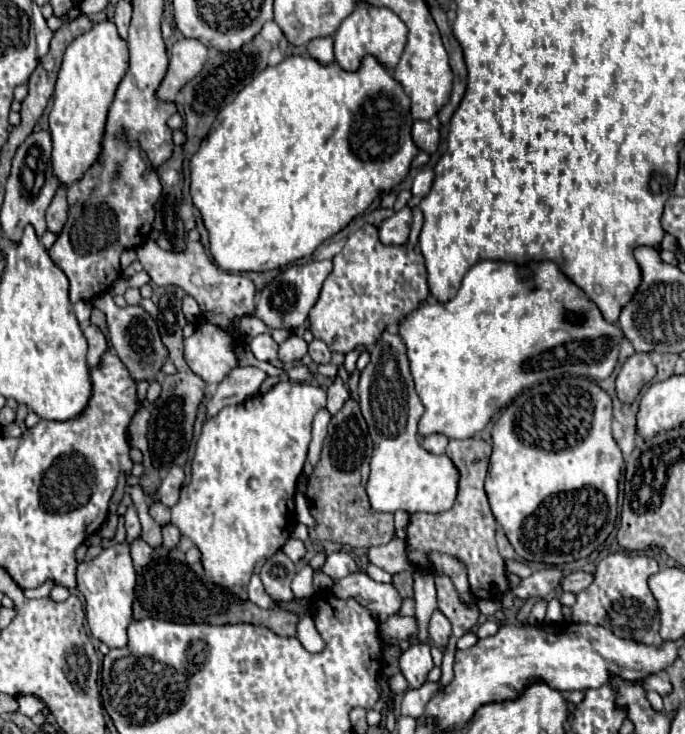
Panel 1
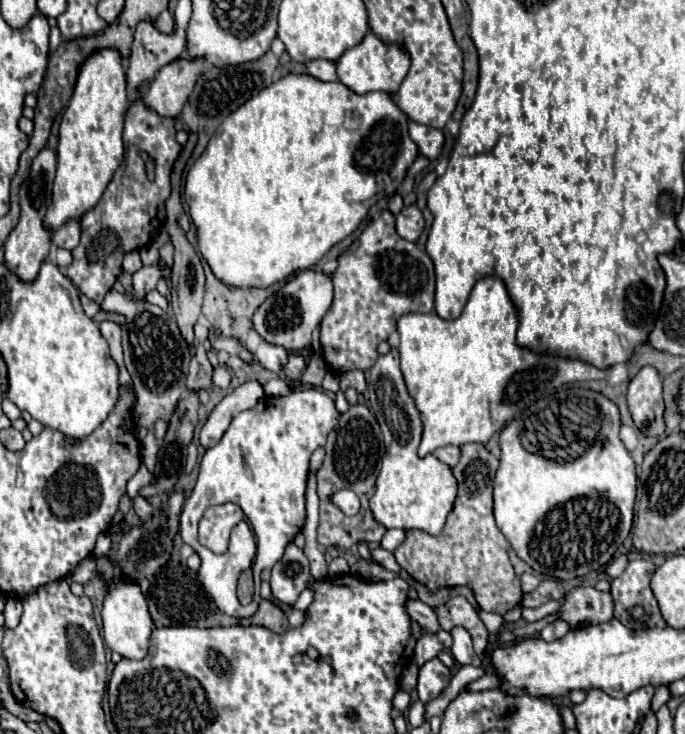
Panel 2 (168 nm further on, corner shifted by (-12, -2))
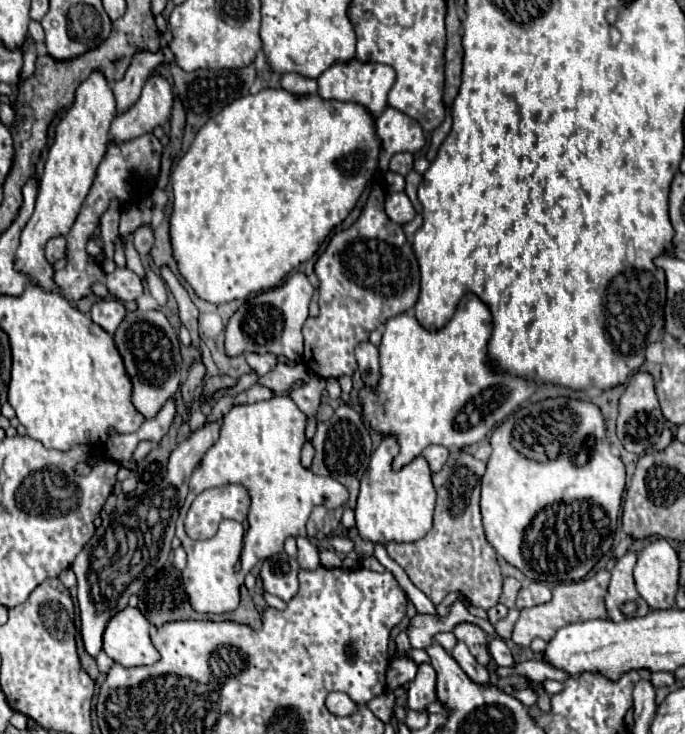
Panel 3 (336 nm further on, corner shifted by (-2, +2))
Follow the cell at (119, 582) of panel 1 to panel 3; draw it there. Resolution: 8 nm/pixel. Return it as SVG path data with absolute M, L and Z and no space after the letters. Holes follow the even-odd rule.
M126 607L110 619L104 631L104 651L122 667L152 665L160 659L150 641L150 623L134 607Z

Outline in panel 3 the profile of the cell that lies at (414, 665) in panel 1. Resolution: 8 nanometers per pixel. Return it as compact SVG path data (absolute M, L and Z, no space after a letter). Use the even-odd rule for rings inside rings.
M422 663L418 667L416 679L408 687L408 709L426 711L436 699L436 671L430 663Z

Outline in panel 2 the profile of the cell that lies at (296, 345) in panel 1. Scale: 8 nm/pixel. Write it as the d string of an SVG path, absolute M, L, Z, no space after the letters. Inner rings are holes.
M290 353L288 357L288 363L284 367L284 373L290 377L290 379L298 379L298 375L304 371L306 367L306 359L300 355L300 353Z

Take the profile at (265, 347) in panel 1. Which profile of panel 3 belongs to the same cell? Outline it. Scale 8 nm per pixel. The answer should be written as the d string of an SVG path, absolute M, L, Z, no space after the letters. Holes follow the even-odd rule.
M246 353L246 363L252 367L252 371L256 375L266 375L274 365L276 365L276 355L266 353L266 355L258 355L258 353Z

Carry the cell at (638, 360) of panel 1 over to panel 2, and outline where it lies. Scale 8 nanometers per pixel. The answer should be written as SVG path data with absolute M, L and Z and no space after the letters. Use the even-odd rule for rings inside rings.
M642 367L628 385L628 407L636 427L646 435L664 433L664 401L662 401L662 375L656 367Z

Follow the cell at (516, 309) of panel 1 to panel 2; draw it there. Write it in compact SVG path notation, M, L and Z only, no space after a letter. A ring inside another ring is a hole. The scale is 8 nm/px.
M496 275L478 279L468 303L458 319L442 319L436 313L408 313L398 319L400 335L400 367L408 385L410 395L422 413L424 433L418 455L424 457L444 445L464 445L464 443L488 443L490 437L504 427L516 413L524 411L530 403L538 401L542 395L552 393L556 387L572 381L606 379L612 367L588 367L580 359L560 359L550 355L540 355L538 351L528 351L516 343L518 331L518 311L504 287L504 281Z

